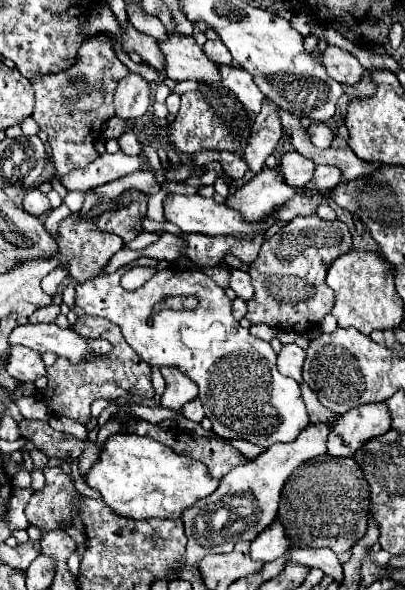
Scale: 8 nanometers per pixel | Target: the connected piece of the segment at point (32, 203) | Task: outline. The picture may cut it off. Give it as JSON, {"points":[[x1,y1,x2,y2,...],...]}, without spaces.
{"points":[[39,189,27,191,25,197,23,197,23,205,21,205,21,207,23,207,29,215,35,215,35,217,39,217,39,215,43,215,45,211,51,209,47,195,43,195]]}

